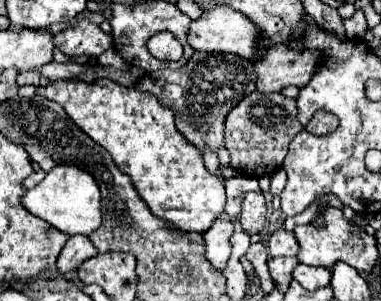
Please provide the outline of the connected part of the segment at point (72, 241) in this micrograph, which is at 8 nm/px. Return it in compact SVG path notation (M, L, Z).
M73 235L69 237L69 241L65 243L59 259L57 259L57 271L61 275L67 275L69 271L75 271L83 259L89 259L97 253L97 249L91 245L89 237L85 235Z

